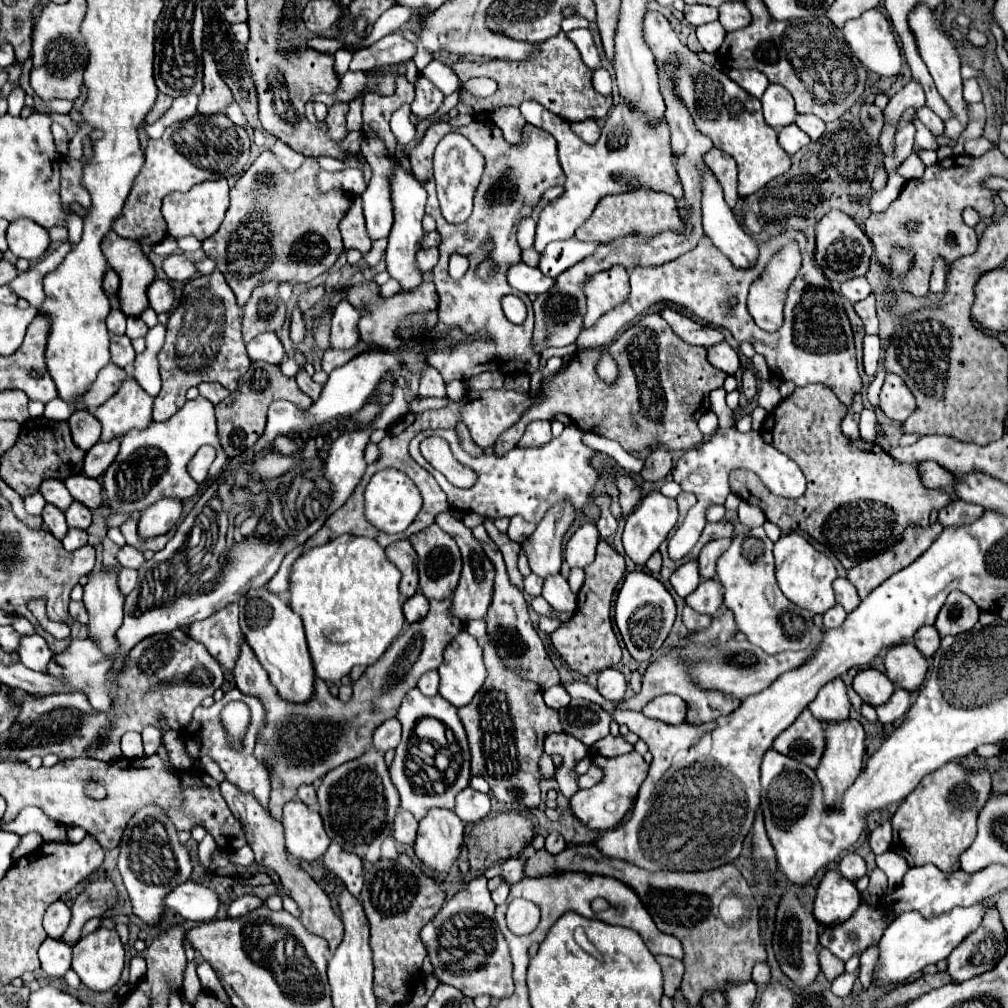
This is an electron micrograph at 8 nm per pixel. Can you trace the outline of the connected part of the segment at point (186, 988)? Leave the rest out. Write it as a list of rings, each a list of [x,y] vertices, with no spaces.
[[[187,962],[185,966],[185,972],[183,972],[183,994],[187,996],[189,1002],[195,1002],[197,994],[201,992],[201,984],[199,984],[199,978],[195,974],[195,962]]]

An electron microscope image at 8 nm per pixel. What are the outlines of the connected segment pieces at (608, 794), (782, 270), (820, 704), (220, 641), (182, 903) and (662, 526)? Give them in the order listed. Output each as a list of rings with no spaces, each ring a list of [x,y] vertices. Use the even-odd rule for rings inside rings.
[[[629,752],[629,754],[623,754],[623,756],[615,756],[615,758],[605,758],[601,754],[587,754],[583,760],[579,760],[575,764],[575,774],[585,774],[587,768],[591,764],[597,764],[605,770],[605,776],[603,780],[589,788],[589,790],[577,790],[571,800],[569,800],[569,812],[585,826],[585,828],[591,828],[591,830],[611,830],[615,828],[623,818],[625,814],[629,812],[629,808],[633,806],[635,798],[637,798],[637,792],[639,792],[639,786],[643,784],[645,776],[647,776],[647,762],[643,760],[641,754],[637,752]]]
[[[789,244],[787,248],[783,248],[779,254],[775,254],[771,258],[771,262],[769,262],[767,270],[763,272],[763,276],[759,278],[759,282],[755,282],[749,290],[747,310],[749,310],[751,318],[755,320],[755,324],[759,328],[763,328],[765,332],[775,332],[783,322],[781,302],[785,300],[785,286],[789,286],[789,282],[795,278],[797,266],[801,266],[801,256],[799,256],[799,250],[797,250],[797,244]]]
[[[835,678],[833,682],[829,682],[819,690],[817,698],[809,702],[807,708],[823,726],[845,722],[849,718],[851,708],[847,698],[847,686],[843,684],[841,678]]]
[[[237,604],[225,606],[225,610],[219,610],[217,614],[211,614],[201,622],[193,622],[187,630],[187,636],[195,642],[201,642],[207,652],[219,662],[219,666],[229,672],[233,672],[239,658],[239,648],[245,640],[237,616]]]
[[[189,880],[189,882],[177,886],[165,898],[165,904],[167,904],[167,908],[179,912],[185,920],[207,922],[207,920],[215,918],[219,900],[217,900],[217,894],[213,890]]]
[[[651,492],[647,494],[639,506],[629,514],[627,522],[625,522],[625,530],[623,530],[623,548],[625,554],[635,562],[645,566],[645,562],[649,560],[649,556],[653,552],[659,550],[659,544],[667,538],[667,534],[673,530],[673,526],[679,520],[679,512],[677,512],[677,502],[673,498],[663,496],[661,492]]]

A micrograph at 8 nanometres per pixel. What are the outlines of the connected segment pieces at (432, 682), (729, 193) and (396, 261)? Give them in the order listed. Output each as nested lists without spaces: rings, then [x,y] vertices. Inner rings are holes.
[[[425,672],[419,682],[417,688],[425,694],[425,696],[435,696],[437,688],[439,688],[439,674],[437,672]]]
[[[713,148],[707,156],[705,156],[707,166],[711,168],[711,172],[715,174],[715,178],[719,180],[723,192],[725,192],[725,202],[729,208],[735,208],[739,196],[737,196],[737,164],[733,162],[733,158],[717,148]]]
[[[395,162],[395,174],[393,174],[393,184],[391,184],[391,194],[393,194],[393,208],[395,208],[395,224],[389,234],[389,246],[385,250],[385,262],[387,262],[387,272],[393,280],[399,282],[401,292],[413,292],[421,286],[423,282],[423,272],[417,270],[415,254],[421,248],[423,242],[423,228],[421,228],[421,218],[425,214],[425,202],[427,202],[427,192],[425,188],[415,180],[413,174],[405,172],[397,162]]]

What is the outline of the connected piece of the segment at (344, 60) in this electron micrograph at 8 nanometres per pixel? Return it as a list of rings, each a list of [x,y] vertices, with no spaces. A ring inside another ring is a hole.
[[[339,48],[335,52],[335,72],[339,76],[343,76],[349,70],[349,62],[351,62],[351,52],[345,50],[345,48]]]

